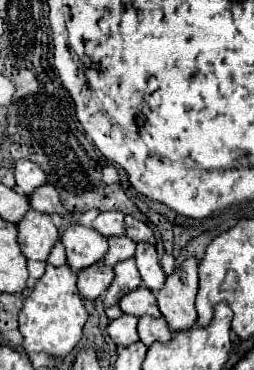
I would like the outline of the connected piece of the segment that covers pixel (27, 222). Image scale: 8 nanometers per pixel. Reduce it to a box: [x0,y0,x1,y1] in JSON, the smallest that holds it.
[18,211,58,261]

